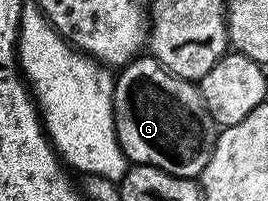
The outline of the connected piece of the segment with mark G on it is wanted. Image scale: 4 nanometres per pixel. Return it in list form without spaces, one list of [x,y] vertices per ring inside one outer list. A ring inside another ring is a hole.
[[[135,57],[117,72],[114,81],[114,124],[116,137],[131,164],[143,163],[176,177],[198,179],[214,152],[220,130],[202,100],[202,92],[189,79],[173,75],[153,57]]]

